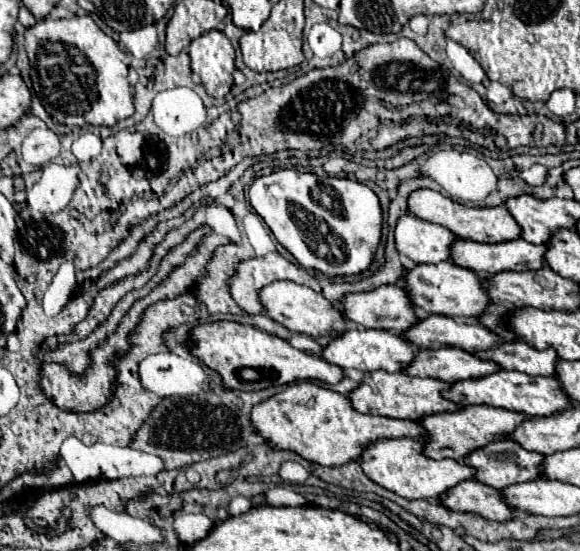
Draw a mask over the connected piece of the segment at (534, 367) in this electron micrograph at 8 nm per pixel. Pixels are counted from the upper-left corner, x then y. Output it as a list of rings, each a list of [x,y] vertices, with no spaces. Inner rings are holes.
[[[527,342],[499,344],[499,346],[493,346],[491,350],[479,350],[473,354],[483,360],[493,360],[503,370],[519,370],[535,376],[553,376],[555,362],[557,362],[557,354],[553,348],[535,350]]]

